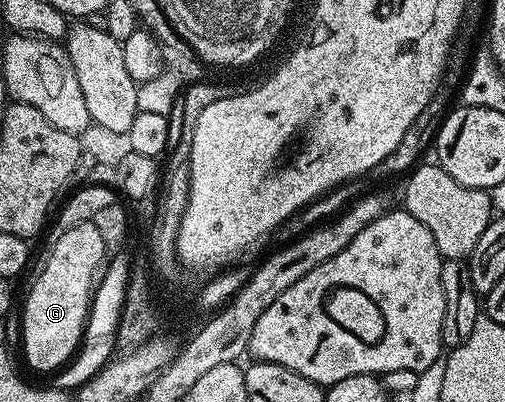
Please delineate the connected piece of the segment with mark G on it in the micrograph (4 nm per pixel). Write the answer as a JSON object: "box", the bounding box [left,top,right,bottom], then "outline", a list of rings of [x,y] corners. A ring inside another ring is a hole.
{"box":[22,222,102,370],"outline":[[[81,222],[68,232],[55,237],[54,247],[26,298],[26,307],[22,310],[22,350],[26,353],[26,362],[34,370],[58,370],[70,360],[70,346],[74,346],[74,338],[78,338],[78,329],[82,327],[82,314],[86,314],[86,290],[90,290],[89,278],[94,266],[98,266],[98,258],[102,258],[102,238],[98,238],[100,228],[93,222]]]}

